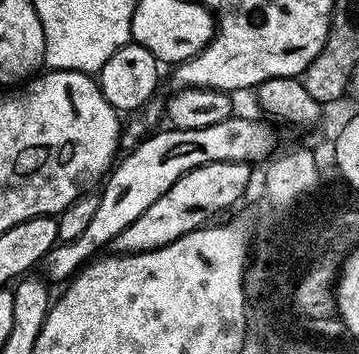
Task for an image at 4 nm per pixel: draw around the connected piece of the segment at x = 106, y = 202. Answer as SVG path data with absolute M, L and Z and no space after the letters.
M239 115L227 117L222 123L214 123L214 127L169 128L167 132L146 138L133 153L128 153L125 157L123 154L115 162L114 168L103 182L104 190L99 190L98 211L94 211L90 227L86 227L86 231L82 231L78 239L57 244L52 252L44 256L42 275L46 281L64 283L75 277L85 263L91 262L101 252L99 249L103 245L104 248L111 246L112 240L123 229L130 227L130 223L134 223L134 219L138 219L138 215L142 215L142 211L146 211L146 207L150 207L154 199L170 191L170 187L174 187L174 183L178 183L182 175L194 171L194 167L202 167L207 161L263 162L273 152L271 127Z

